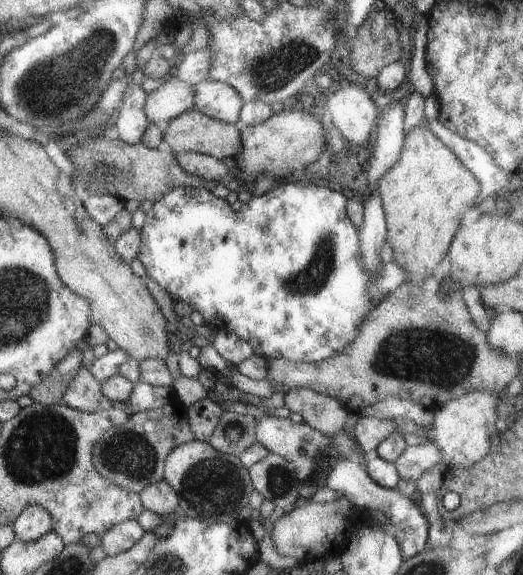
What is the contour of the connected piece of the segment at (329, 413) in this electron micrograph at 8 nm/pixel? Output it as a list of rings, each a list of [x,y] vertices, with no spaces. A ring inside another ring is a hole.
[[[303,387],[283,392],[283,405],[288,411],[298,413],[306,425],[329,436],[347,428],[353,417],[330,396]]]

